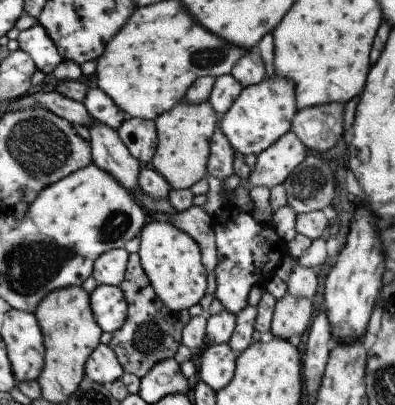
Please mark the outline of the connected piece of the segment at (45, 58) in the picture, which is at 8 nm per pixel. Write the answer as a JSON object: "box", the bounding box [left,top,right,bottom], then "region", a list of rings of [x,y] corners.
{"box":[18,22,64,76],"region":[[[38,22],[32,28],[22,30],[18,41],[21,48],[32,56],[37,69],[48,76],[51,76],[50,73],[54,74],[64,60],[48,30]]]}

